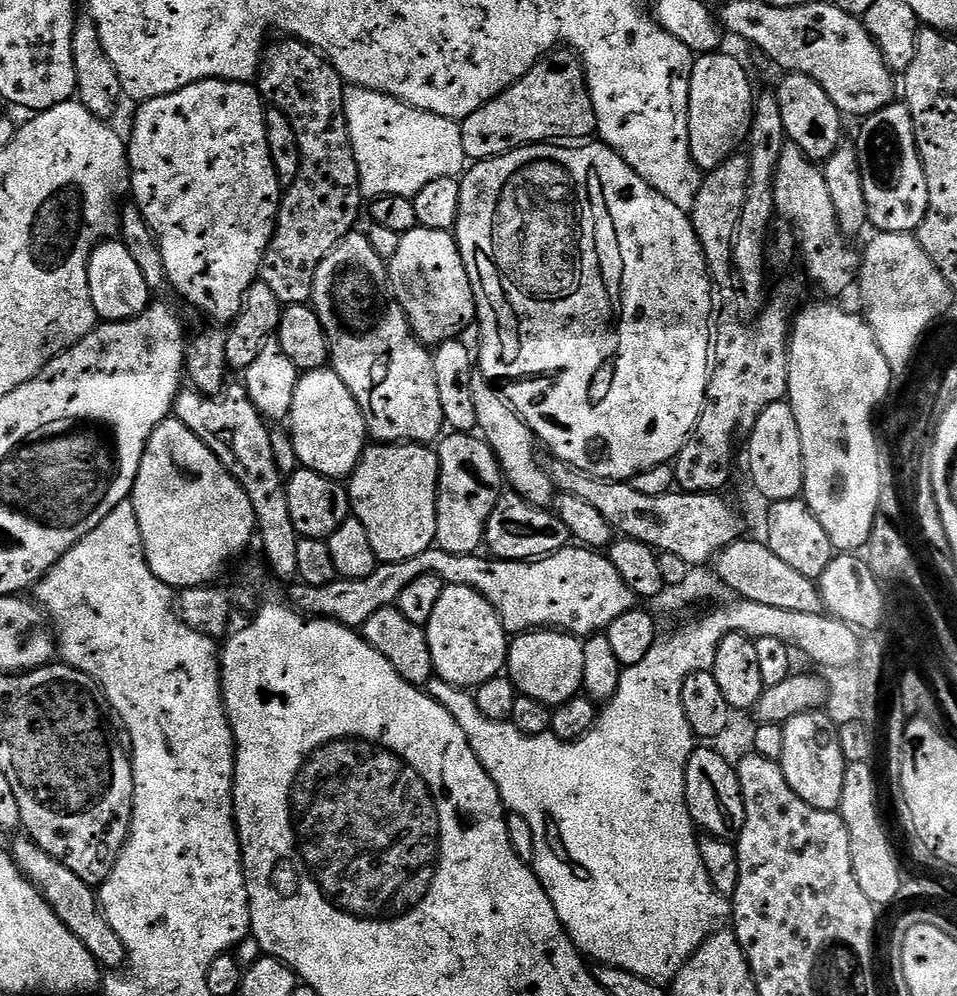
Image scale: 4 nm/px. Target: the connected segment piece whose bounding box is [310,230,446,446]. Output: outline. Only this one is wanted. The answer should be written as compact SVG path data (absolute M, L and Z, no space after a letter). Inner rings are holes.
M353 230L333 252L326 254L322 266L318 266L314 274L310 307L320 320L328 339L330 367L338 374L338 378L342 378L342 382L346 382L350 394L354 394L368 427L369 437L382 444L428 446L439 441L446 428L442 401L438 399L438 384L434 382L432 352L413 334L400 305L390 303L382 287L385 280L386 261L378 254L378 250L374 250L374 246L370 246L363 231Z

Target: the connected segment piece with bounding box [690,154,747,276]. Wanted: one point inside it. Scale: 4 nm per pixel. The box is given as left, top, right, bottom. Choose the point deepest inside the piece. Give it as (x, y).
(713, 215)

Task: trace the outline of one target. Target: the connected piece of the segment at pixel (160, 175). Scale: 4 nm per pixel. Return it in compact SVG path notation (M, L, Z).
M203 80L194 82L182 90L174 90L174 94L159 96L153 100L143 101L139 105L136 117L132 120L132 137L126 140L128 150L128 170L130 173L130 196L137 208L146 218L150 230L156 236L158 246L162 250L162 262L167 283L188 304L193 304L200 312L205 312L212 322L231 322L236 319L244 305L244 296L252 284L257 283L262 258L272 241L276 229L276 215L280 209L282 187L278 174L275 173L274 162L271 161L270 146L267 145L265 101L260 95L259 87L251 83L239 84L236 80Z

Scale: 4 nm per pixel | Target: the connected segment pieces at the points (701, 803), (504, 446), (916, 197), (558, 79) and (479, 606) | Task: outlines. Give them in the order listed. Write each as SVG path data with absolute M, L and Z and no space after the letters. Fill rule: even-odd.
M712 746L693 747L690 758L686 762L684 775L684 797L688 803L688 813L692 815L692 823L707 835L717 838L732 838L739 833L744 821L744 803L740 783L736 778L735 767Z
M476 374L472 378L472 393L474 394L474 414L478 414L476 423L479 435L492 447L497 463L507 487L518 493L529 504L544 510L553 503L554 485L552 477L536 460L532 460L532 431L524 425L520 415L512 405L504 399L501 389L491 380Z
M893 102L874 115L863 117L861 124L864 125L854 139L854 147L866 194L868 224L876 232L915 233L928 209L928 191L908 106Z
M553 50L548 55L542 57L521 80L515 80L501 96L496 96L487 104L478 109L474 114L470 114L460 124L462 134L462 150L469 161L479 162L489 160L491 156L502 156L506 152L512 152L515 148L522 148L530 144L543 144L545 142L584 142L589 139L588 135L596 132L596 115L592 99L588 93L588 81L584 79L584 65L580 63L575 52L571 50Z
M446 586L430 622L426 625L432 671L437 677L465 690L475 690L490 678L501 675L510 660L510 636L498 614L474 589Z

